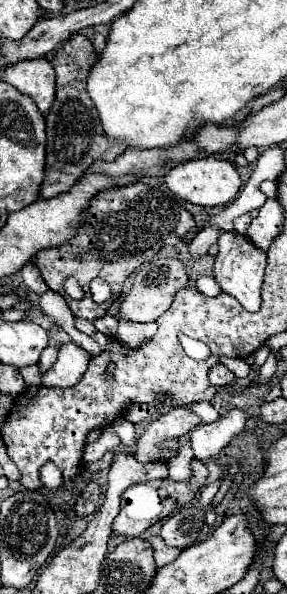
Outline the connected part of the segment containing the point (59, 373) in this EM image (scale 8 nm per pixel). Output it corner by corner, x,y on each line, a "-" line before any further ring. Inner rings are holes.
73,342
63,344
59,348
59,356
55,364
43,374
43,384
61,386
61,388
69,388
77,384
85,373
89,360
89,353

